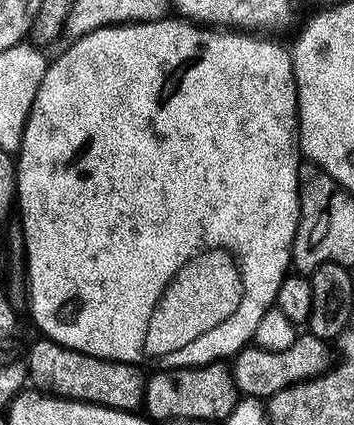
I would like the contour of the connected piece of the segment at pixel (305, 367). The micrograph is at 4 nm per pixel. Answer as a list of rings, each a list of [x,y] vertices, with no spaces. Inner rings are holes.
[[[307,333],[297,334],[294,343],[288,349],[283,349],[282,352],[271,352],[269,349],[255,345],[243,347],[230,363],[232,381],[236,384],[237,392],[250,399],[266,401],[274,393],[290,385],[320,375],[330,363],[330,359],[324,356],[324,351],[320,347],[323,346],[314,345],[312,336]]]

